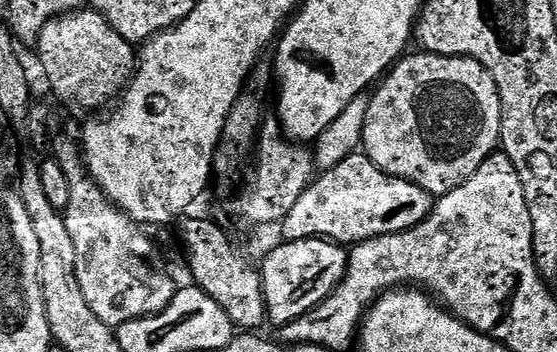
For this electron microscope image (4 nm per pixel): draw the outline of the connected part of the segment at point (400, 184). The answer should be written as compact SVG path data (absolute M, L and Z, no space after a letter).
M357 151L332 170L321 172L308 189L302 191L302 199L294 203L290 215L279 222L278 230L284 241L315 237L351 247L359 241L406 231L425 221L433 208L433 194L406 179L383 173L367 153Z

